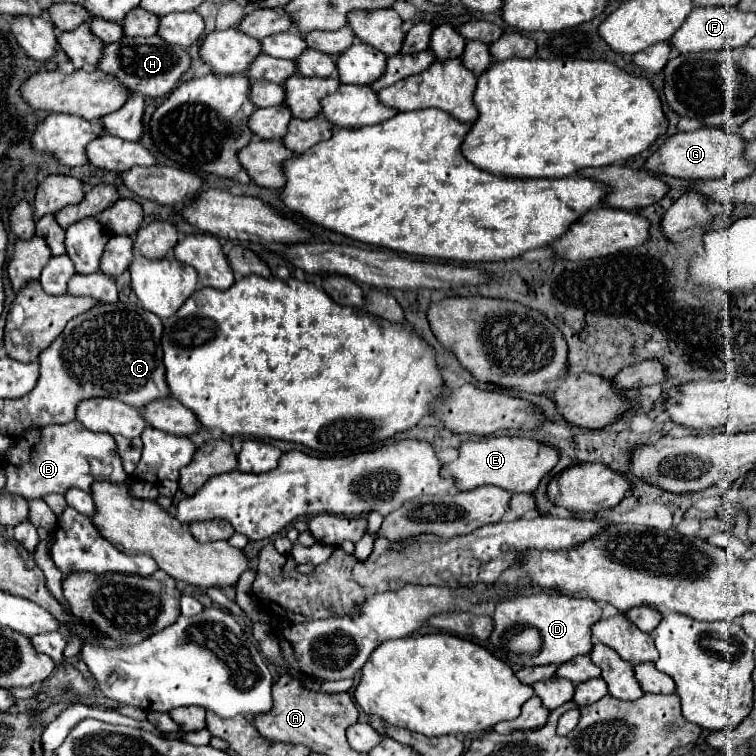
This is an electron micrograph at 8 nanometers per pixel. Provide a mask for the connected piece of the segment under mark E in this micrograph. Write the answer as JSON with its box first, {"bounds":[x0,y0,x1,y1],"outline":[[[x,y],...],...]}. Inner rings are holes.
{"bounds":[441,437,559,493],"outline":[[[489,437],[481,441],[465,441],[459,445],[459,457],[453,463],[445,463],[441,469],[441,477],[453,477],[455,487],[459,491],[475,489],[481,485],[497,485],[509,493],[533,493],[539,485],[539,481],[557,465],[559,451],[555,447],[547,447],[541,443],[535,443],[531,439],[521,437]]]}

